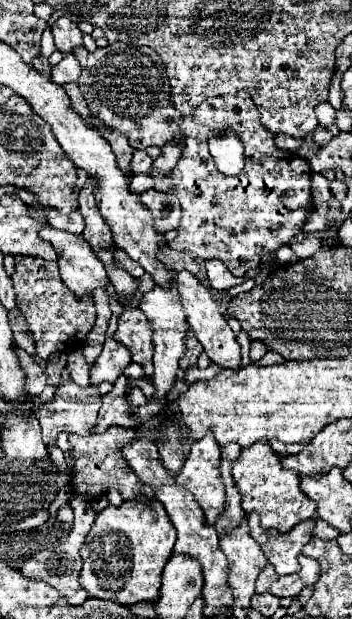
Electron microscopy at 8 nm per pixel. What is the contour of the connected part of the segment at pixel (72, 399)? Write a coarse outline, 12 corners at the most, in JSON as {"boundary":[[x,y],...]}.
{"boundary":[[58,386],[36,410],[44,444],[56,434],[92,434],[101,405],[97,387]]}

